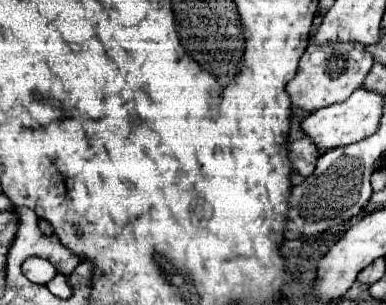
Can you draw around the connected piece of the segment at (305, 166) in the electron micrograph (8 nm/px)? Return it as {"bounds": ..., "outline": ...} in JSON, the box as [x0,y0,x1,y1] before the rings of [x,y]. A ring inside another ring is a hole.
{"bounds":[288,136,320,176],"outline":[[[304,136],[300,140],[290,142],[288,150],[290,150],[290,160],[294,170],[302,176],[310,176],[316,168],[316,160],[320,158],[320,150],[316,148],[316,144],[308,136]]]}

